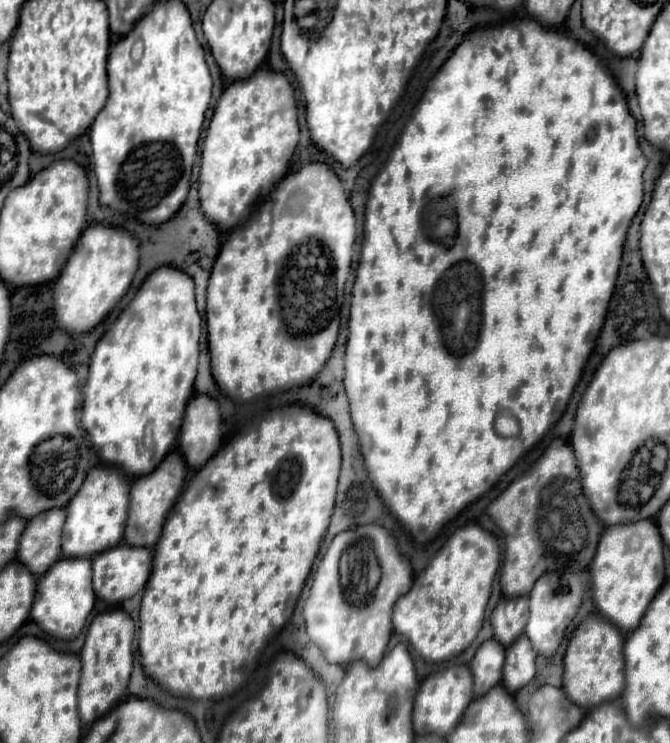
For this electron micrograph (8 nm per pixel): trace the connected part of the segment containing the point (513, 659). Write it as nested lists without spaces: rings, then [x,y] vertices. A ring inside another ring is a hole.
[[[520,637],[512,649],[506,651],[504,661],[504,687],[510,693],[516,693],[520,687],[524,687],[534,675],[536,675],[536,651],[532,649],[532,643],[528,637]]]

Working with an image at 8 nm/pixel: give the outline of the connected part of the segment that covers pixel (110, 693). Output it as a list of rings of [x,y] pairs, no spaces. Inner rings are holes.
[[[124,609],[104,611],[92,619],[80,651],[82,675],[78,685],[78,711],[84,725],[100,719],[126,697],[126,687],[132,673],[132,641],[134,621]]]

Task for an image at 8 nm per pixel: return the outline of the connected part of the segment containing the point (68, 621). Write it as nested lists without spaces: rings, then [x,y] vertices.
[[[62,557],[38,579],[38,591],[32,605],[32,621],[50,633],[56,639],[74,639],[86,625],[88,615],[92,613],[96,603],[96,595],[92,591],[92,559],[76,557],[76,561],[68,561]]]

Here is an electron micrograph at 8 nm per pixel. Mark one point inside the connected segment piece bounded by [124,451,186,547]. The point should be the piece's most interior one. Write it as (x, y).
(151, 498)

